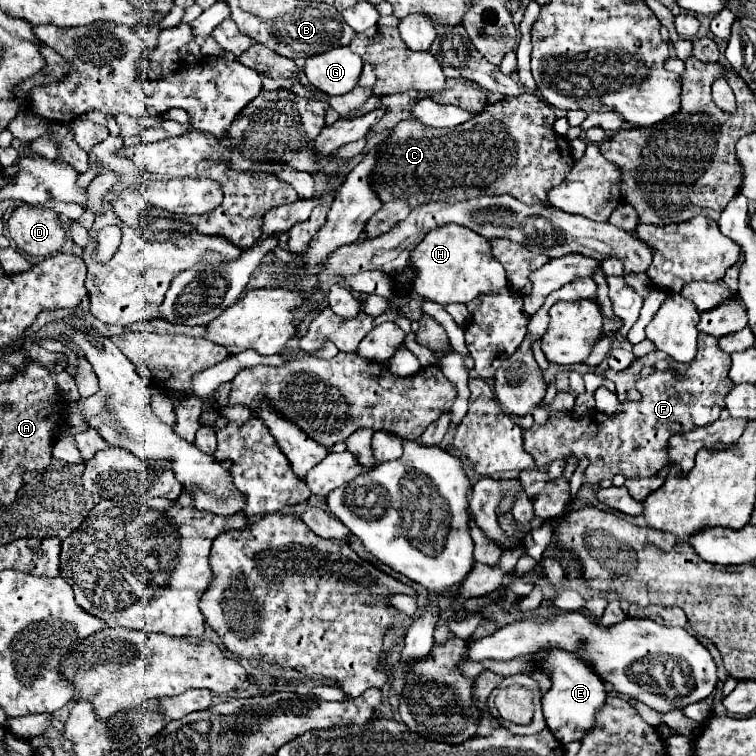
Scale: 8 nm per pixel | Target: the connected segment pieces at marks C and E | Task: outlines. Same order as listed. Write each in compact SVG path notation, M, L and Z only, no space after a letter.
M525 93L513 99L509 97L509 99L497 101L495 105L487 105L483 113L471 117L469 121L453 129L429 129L413 119L397 123L393 131L389 133L389 137L383 139L377 151L377 163L373 167L373 189L383 205L367 221L365 235L373 239L377 235L387 233L395 223L405 219L411 209L431 199L461 201L461 199L473 199L479 195L509 193L523 203L543 205L545 193L553 185L559 185L575 163L571 157L569 141L553 131L553 123L555 123L553 109L545 101L537 99L533 93Z
M561 649L537 651L535 661L537 669L551 679L549 691L541 697L547 727L563 745L569 741L581 741L589 727L593 727L597 709L601 709L601 703L605 703L605 683L597 675L593 675L593 669L589 669L589 665L583 665L579 657L573 657L571 653L565 653Z

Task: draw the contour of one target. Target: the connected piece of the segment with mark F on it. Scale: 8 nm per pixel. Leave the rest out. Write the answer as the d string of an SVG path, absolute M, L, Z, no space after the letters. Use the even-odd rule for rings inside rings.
M701 333L699 343L701 347L695 355L695 361L675 367L675 371L681 371L681 377L675 377L673 371L657 369L651 371L647 377L641 375L643 365L657 365L657 361L661 359L659 355L669 359L661 351L653 351L643 359L637 359L633 367L625 371L609 369L605 377L615 383L617 397L623 403L623 413L605 415L601 411L589 411L581 419L573 419L571 413L555 413L547 419L547 423L533 423L533 427L523 433L525 451L533 457L535 471L523 471L519 475L519 481L529 501L533 503L533 511L537 517L551 519L569 511L569 483L561 477L553 485L553 481L547 479L547 469L555 459L565 459L569 455L575 455L577 459L589 457L589 467L585 469L589 483L611 479L617 473L627 479L653 477L669 461L667 443L671 435L693 431L719 419L719 413L725 407L725 395L733 389L733 381L729 381L727 377L731 357L729 353L719 349L715 337ZM633 387L643 395L639 403L629 403L625 399L625 393Z

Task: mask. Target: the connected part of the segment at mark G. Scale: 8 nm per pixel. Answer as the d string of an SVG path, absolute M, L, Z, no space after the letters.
M337 47L321 55L309 57L305 63L307 79L313 87L327 95L349 93L361 75L363 59L349 47Z

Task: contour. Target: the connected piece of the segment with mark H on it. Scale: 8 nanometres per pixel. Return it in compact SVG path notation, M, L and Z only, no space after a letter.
M455 223L429 231L429 235L413 249L411 261L417 269L417 287L413 287L409 303L401 307L409 321L419 321L421 315L425 315L421 309L423 301L433 301L439 305L469 303L481 293L493 293L493 289L507 285L503 265L491 255L491 241Z

